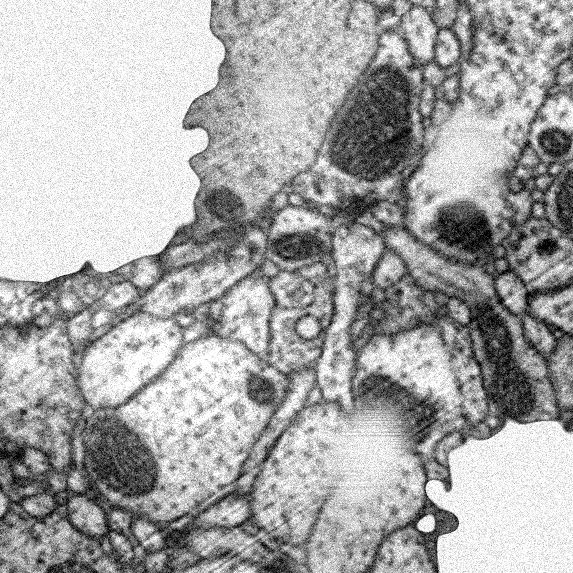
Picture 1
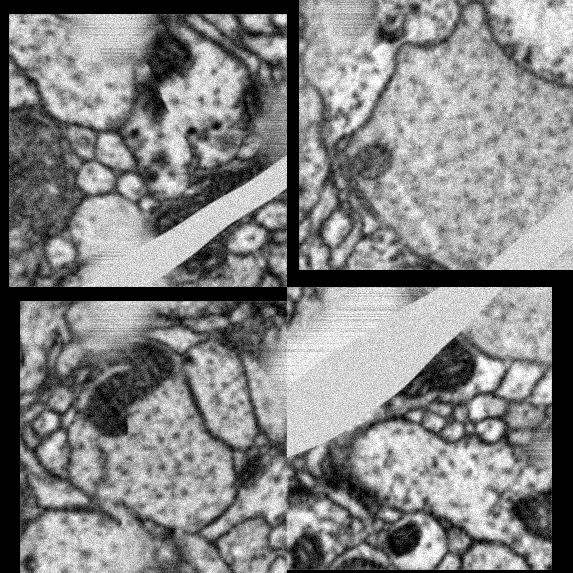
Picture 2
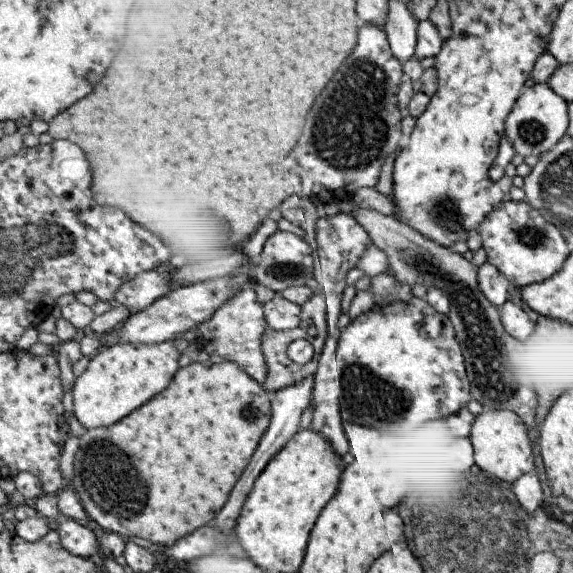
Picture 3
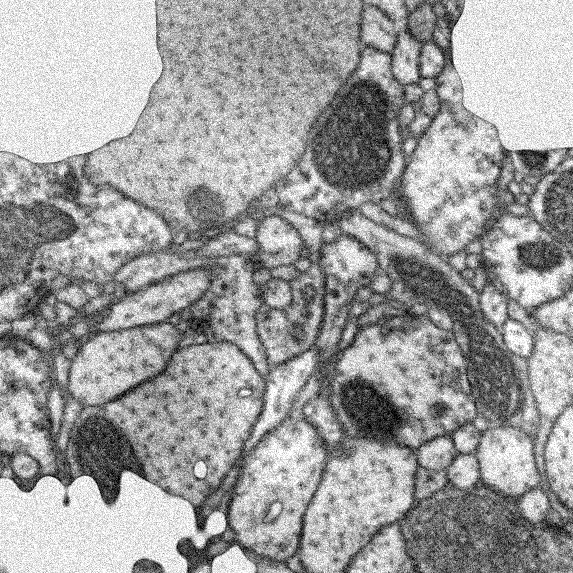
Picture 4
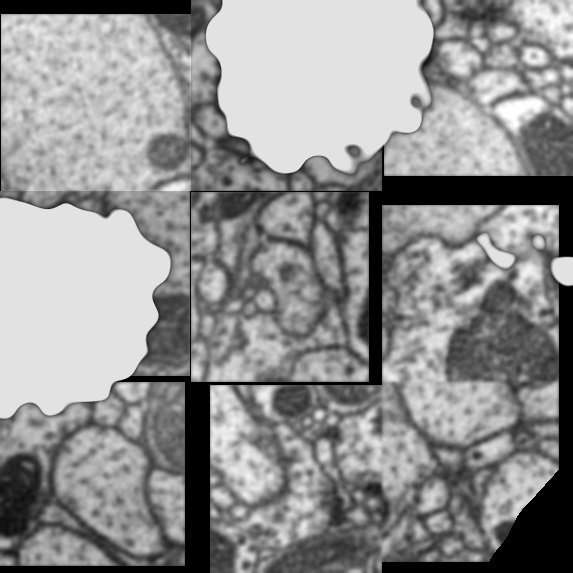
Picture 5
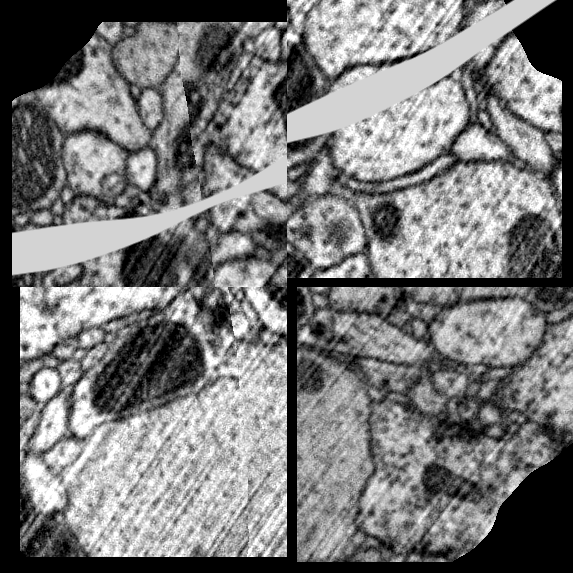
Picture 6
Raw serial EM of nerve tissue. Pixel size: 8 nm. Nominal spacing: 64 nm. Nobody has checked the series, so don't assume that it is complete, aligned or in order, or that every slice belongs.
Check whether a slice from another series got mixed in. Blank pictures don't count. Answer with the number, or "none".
none

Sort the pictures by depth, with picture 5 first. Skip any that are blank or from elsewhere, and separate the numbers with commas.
5, 2, 4, 3, 1, 6

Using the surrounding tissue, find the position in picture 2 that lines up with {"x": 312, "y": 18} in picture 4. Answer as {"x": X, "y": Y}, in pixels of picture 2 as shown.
{"x": 541, "y": 316}

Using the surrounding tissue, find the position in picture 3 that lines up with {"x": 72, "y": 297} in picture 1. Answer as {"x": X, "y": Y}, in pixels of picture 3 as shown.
{"x": 64, "y": 321}

